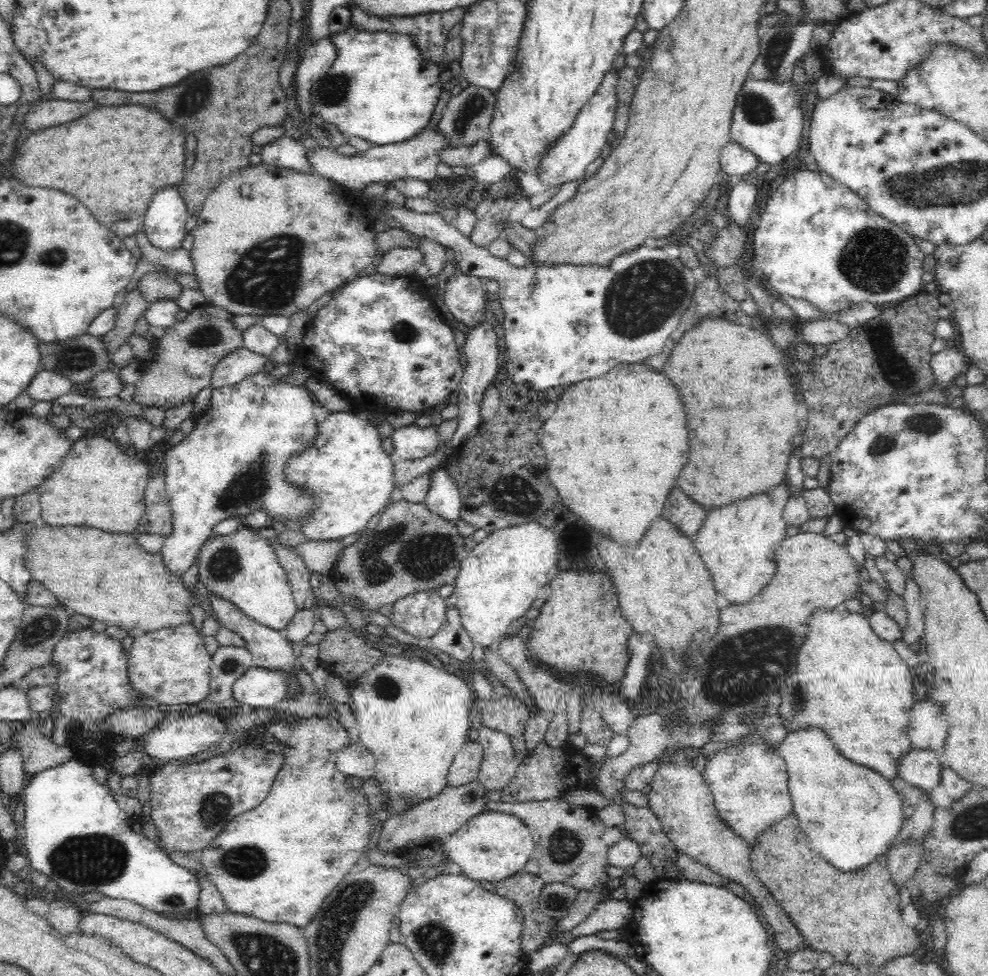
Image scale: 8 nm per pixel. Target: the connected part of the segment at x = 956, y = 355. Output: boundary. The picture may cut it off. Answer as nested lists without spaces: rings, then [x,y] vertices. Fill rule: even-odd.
[[[946,348],[933,354],[930,361],[933,373],[935,374],[936,388],[945,389],[953,379],[968,368],[969,361],[958,349]]]

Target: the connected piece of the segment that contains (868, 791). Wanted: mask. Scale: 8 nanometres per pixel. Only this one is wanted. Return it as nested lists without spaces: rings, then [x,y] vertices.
[[[822,729],[790,731],[776,748],[786,761],[796,819],[824,860],[844,873],[856,872],[896,844],[904,816],[900,795],[891,781],[840,755]]]

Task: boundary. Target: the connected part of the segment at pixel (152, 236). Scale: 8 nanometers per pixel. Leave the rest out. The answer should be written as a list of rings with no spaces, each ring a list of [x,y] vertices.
[[[178,185],[162,188],[154,194],[143,222],[143,232],[156,249],[172,251],[186,240],[187,204]]]

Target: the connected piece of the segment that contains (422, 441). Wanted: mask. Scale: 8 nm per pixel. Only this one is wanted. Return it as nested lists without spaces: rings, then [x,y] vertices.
[[[415,422],[394,428],[390,436],[393,440],[394,456],[404,461],[428,456],[440,442],[436,426],[423,427]]]

